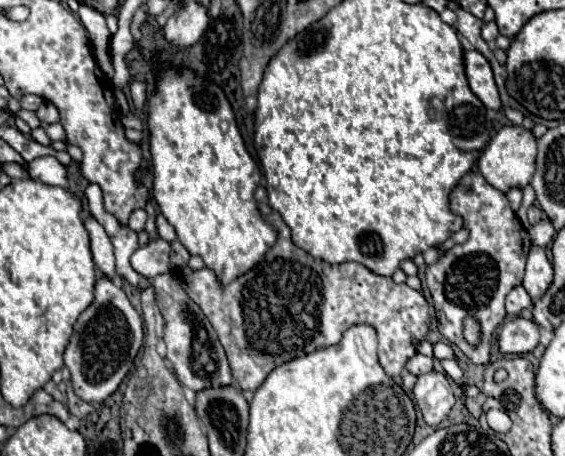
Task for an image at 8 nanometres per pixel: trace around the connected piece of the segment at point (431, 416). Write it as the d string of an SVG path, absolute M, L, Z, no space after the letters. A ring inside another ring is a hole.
M441 372L421 374L413 388L413 402L427 426L441 424L455 404L449 378Z

